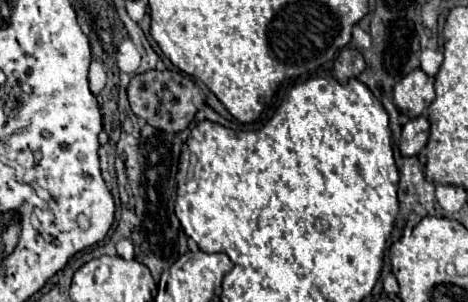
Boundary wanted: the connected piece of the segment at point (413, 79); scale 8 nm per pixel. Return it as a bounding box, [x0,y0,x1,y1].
[393,69,435,117]

